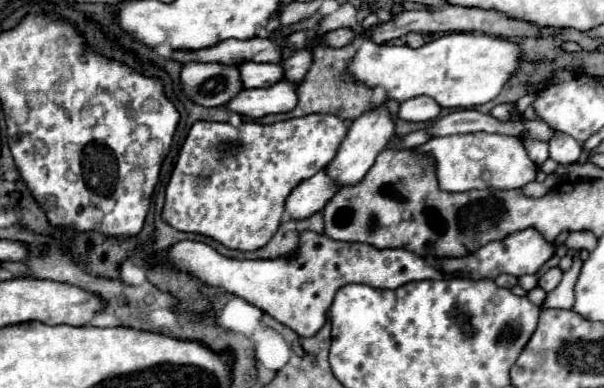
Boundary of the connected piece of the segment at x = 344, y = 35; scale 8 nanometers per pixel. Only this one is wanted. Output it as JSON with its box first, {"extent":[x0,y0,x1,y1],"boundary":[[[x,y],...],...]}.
{"extent":[325,30,355,46],"boundary":[[[335,30],[335,32],[329,32],[327,36],[325,36],[325,42],[329,44],[329,46],[345,46],[351,38],[353,38],[355,34],[351,32],[351,30]]]}

